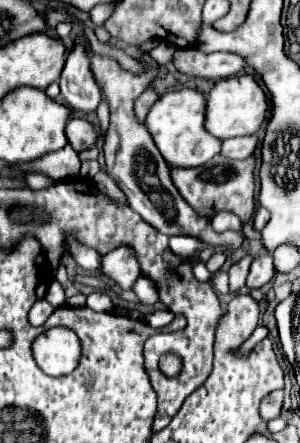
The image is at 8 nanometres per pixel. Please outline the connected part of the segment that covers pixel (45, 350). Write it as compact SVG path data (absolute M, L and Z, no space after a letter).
M52 327L32 343L32 357L46 375L62 377L76 369L80 359L80 341L72 329Z

